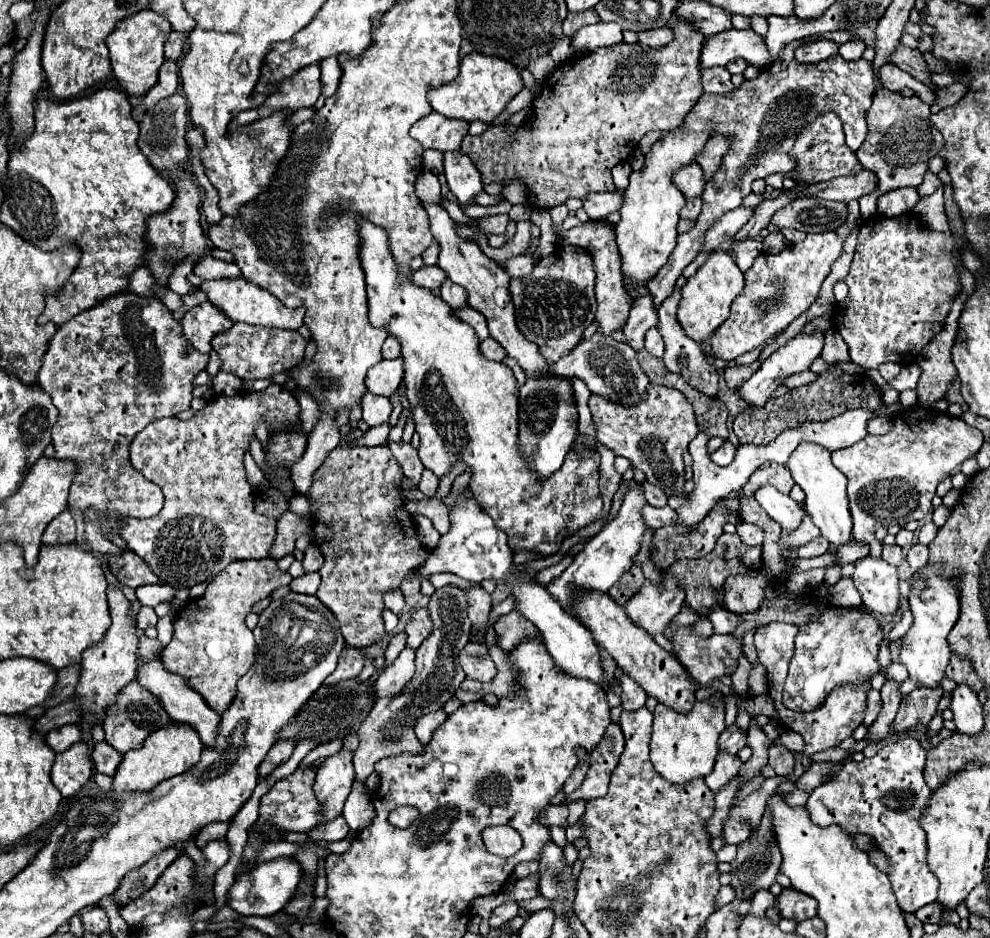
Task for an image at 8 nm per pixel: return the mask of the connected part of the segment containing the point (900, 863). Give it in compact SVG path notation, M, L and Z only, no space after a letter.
M905 738L887 744L873 758L863 758L861 762L847 760L831 782L811 792L805 804L819 826L837 824L849 834L867 834L875 840L889 858L889 880L903 912L915 912L935 902L939 890L939 880L927 866L927 836L919 824L921 810L931 796L931 788L923 780L925 754L919 740Z

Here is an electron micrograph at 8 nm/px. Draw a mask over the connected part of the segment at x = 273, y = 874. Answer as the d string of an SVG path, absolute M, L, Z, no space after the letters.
M275 858L259 864L249 874L239 876L227 894L227 904L235 912L245 916L273 916L289 902L299 882L301 882L301 864L291 858Z

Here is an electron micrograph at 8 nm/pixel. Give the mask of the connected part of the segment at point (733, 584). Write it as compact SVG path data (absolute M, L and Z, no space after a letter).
M763 574L729 576L725 580L724 607L735 613L737 609L741 609L742 613L757 610L764 597L765 586L767 586L767 578Z

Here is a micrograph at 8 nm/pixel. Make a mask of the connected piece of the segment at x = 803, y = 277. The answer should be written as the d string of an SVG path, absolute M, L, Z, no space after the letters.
M825 232L825 234L809 234L803 242L785 248L781 254L759 254L755 264L745 272L745 290L735 298L731 306L731 316L715 330L711 338L713 356L725 362L735 360L737 356L763 344L769 336L775 336L777 332L785 330L801 312L805 312L815 302L815 298L819 296L819 288L831 270L831 264L841 256L841 252L843 240L835 232Z

